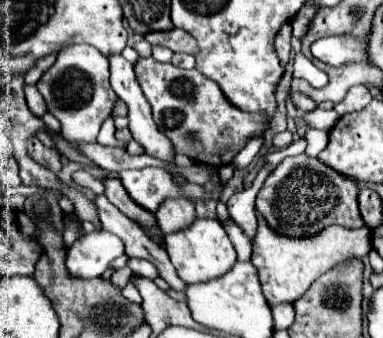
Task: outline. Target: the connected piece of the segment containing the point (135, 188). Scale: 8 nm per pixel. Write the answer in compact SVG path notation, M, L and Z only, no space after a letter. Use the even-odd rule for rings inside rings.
M144 168L144 170L122 170L120 182L130 194L130 198L144 210L156 212L166 198L190 198L192 202L204 200L206 192L198 184L176 184L170 172L162 168Z

